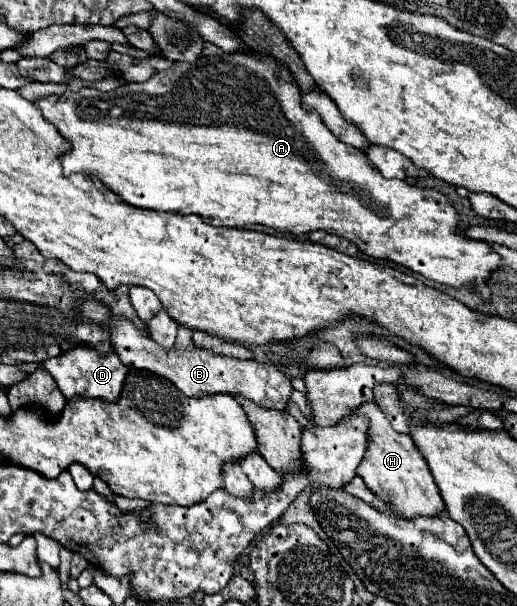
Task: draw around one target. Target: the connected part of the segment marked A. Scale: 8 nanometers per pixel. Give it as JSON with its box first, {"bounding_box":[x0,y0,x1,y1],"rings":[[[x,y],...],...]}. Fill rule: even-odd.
{"bounding_box":[35,53,501,301],"rings":[[[225,53],[223,57],[201,57],[195,63],[173,63],[171,69],[155,73],[145,83],[123,83],[121,87],[113,91],[97,91],[93,87],[83,87],[79,91],[67,89],[61,95],[47,95],[35,101],[35,105],[41,109],[43,117],[55,125],[55,129],[61,133],[61,137],[71,145],[69,151],[65,151],[59,159],[65,173],[87,173],[97,177],[105,187],[109,187],[113,193],[117,193],[125,203],[139,207],[139,209],[153,209],[153,211],[167,211],[177,215],[199,215],[205,223],[213,227],[245,227],[249,223],[263,223],[267,227],[275,227],[279,231],[289,233],[311,233],[315,229],[331,231],[335,235],[347,237],[353,241],[363,253],[377,257],[377,259],[391,259],[403,267],[409,267],[411,271],[423,275],[425,279],[451,285],[451,287],[471,287],[477,291],[477,295],[483,301],[491,301],[491,285],[489,277],[495,269],[501,265],[501,255],[487,243],[487,241],[475,241],[469,239],[463,229],[459,227],[459,213],[449,203],[449,199],[435,191],[435,189],[421,189],[415,185],[407,185],[403,179],[385,179],[375,165],[365,157],[363,151],[339,141],[317,113],[307,113],[301,107],[301,91],[297,83],[293,81],[289,69],[281,65],[275,59],[269,59],[265,55],[243,55],[243,53]]]}

